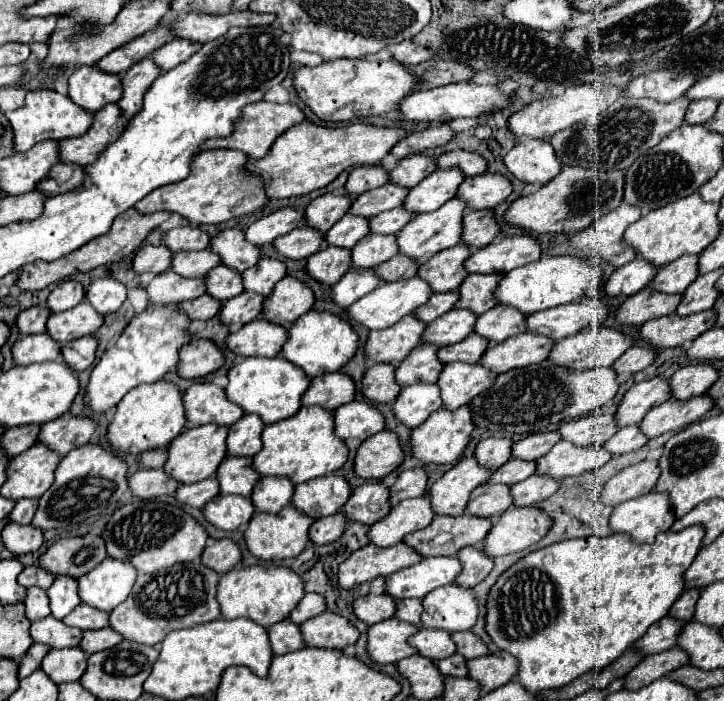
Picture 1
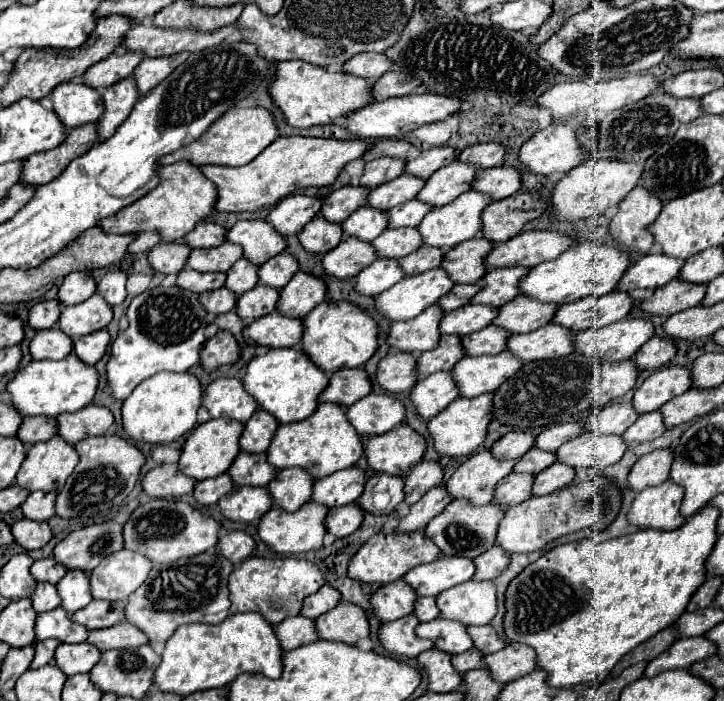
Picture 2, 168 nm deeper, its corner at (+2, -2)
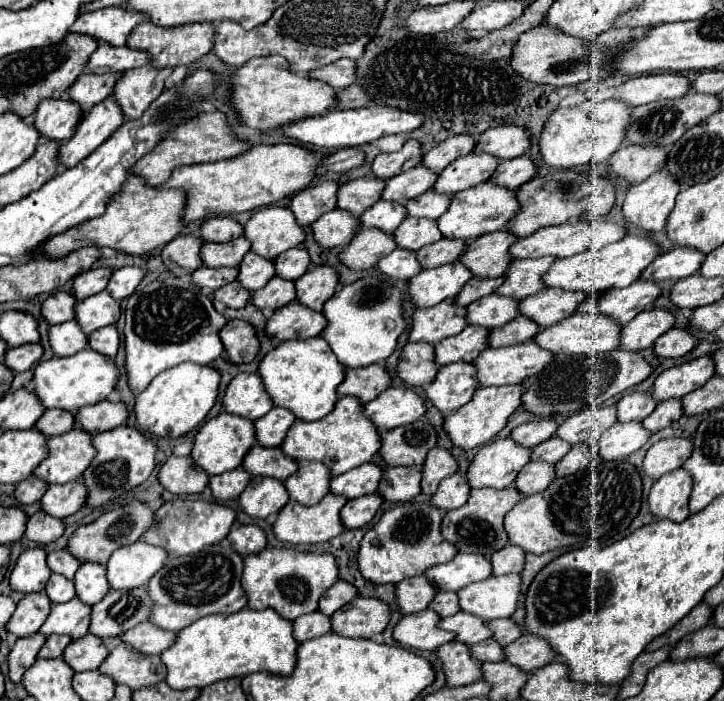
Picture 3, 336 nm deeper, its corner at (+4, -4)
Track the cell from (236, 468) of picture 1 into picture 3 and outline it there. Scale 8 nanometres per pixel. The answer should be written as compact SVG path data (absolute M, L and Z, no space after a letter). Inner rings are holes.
M252 445L242 461L242 469L252 477L272 477L272 479L288 479L296 469L298 463L288 459L280 447L266 449L260 445Z

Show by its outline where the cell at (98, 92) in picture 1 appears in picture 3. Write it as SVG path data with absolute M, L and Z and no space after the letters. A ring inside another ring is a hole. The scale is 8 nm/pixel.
M44 99L38 105L34 127L48 139L68 141L74 135L82 113L82 107L72 99Z

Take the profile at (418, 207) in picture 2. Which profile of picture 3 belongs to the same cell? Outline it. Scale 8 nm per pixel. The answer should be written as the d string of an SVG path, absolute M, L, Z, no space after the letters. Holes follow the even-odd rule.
M426 191L420 197L414 197L406 201L406 215L408 217L426 217L426 219L438 219L450 205L452 195L442 195L436 191Z

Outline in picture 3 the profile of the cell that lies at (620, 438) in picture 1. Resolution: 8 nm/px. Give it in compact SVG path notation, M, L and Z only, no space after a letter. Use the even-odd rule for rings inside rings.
M668 399L664 403L660 403L644 421L644 429L648 429L650 433L656 433L656 431L662 431L664 427L668 427L670 423L678 421L682 417L682 405L680 405L680 399Z

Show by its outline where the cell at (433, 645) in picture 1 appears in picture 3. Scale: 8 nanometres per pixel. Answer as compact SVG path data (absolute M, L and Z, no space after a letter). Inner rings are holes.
M456 613L452 617L440 619L438 627L442 627L444 631L454 631L456 641L466 643L466 645L480 643L480 641L484 641L484 639L488 639L492 635L486 629L486 621L482 621L480 617L468 615L468 613Z

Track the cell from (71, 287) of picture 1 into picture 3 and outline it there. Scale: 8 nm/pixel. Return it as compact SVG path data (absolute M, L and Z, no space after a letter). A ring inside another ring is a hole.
M100 267L100 269L90 269L86 273L80 273L74 277L74 283L72 283L72 295L82 301L90 295L96 295L100 291L106 289L106 283L112 275L112 269L108 267Z

